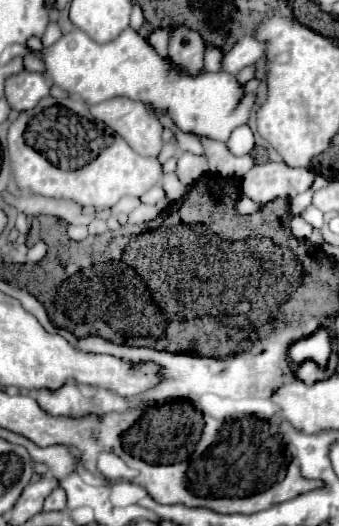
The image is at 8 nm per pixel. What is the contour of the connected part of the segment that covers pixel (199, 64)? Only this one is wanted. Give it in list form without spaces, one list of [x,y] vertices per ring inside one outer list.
[[[179,26],[179,28],[171,30],[169,54],[171,54],[171,62],[175,64],[175,70],[179,74],[197,76],[203,70],[205,42],[195,30],[191,30],[187,26]]]

